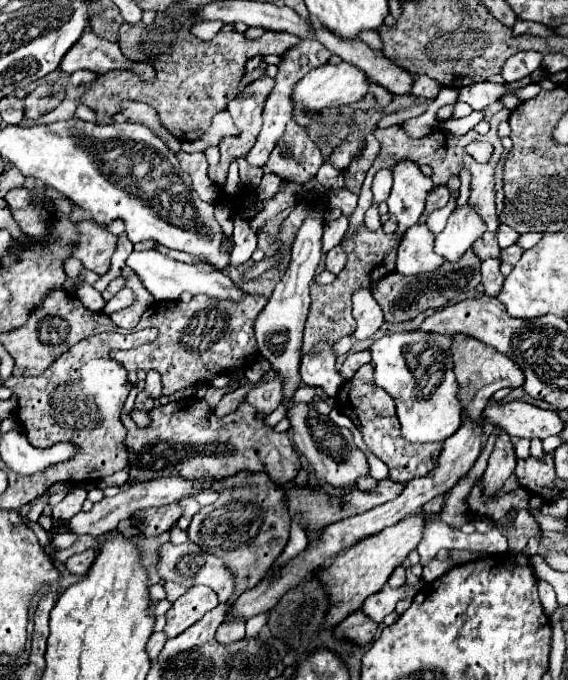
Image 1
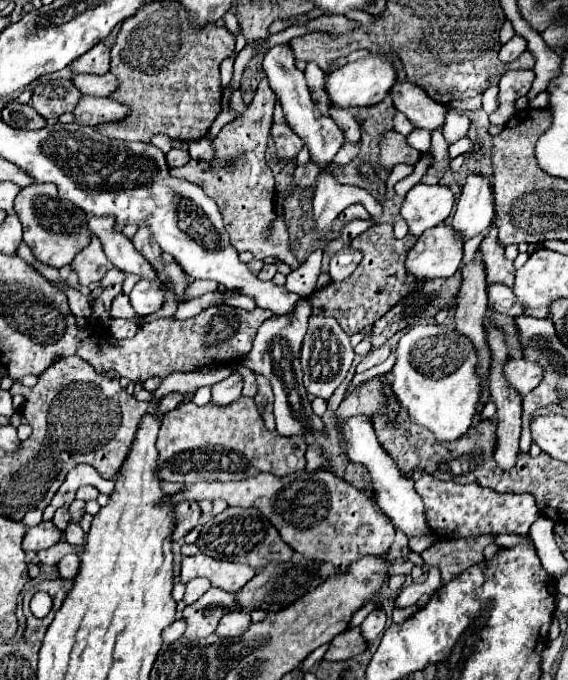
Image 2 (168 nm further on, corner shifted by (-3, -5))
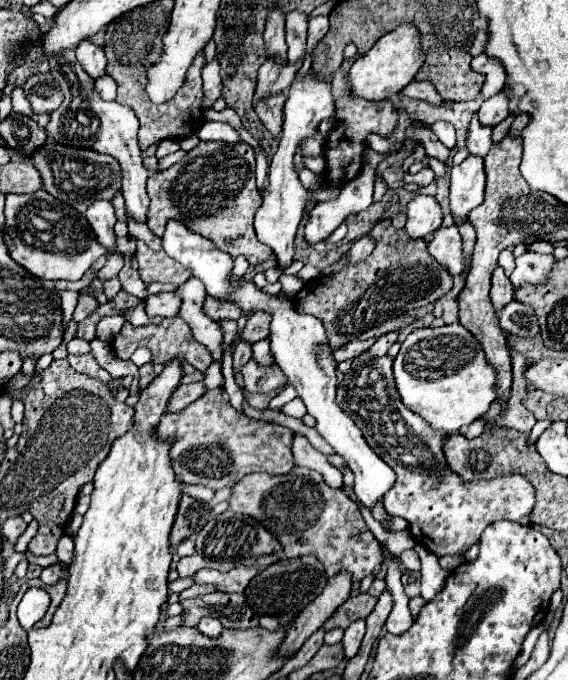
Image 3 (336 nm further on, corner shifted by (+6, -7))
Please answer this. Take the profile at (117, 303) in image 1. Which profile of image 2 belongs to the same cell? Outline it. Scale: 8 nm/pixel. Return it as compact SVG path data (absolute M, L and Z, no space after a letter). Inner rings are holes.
M139 280L133 286L129 298L131 298L133 310L139 316L153 314L165 302L165 294L161 294L161 290L157 290L157 286L153 286L153 282L145 282L145 280Z

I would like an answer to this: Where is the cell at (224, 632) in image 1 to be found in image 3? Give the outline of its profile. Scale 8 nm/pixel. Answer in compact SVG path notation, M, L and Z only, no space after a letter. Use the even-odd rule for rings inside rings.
M202 618L198 624L196 624L196 628L198 628L198 632L202 632L204 636L210 636L210 638L214 638L214 636L220 636L220 632L224 630L222 628L222 624L220 624L220 620L216 620L216 618Z

